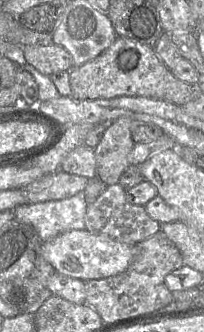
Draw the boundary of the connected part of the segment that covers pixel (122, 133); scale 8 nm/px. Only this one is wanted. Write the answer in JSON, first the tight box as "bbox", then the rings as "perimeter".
{"bbox":[94,117,134,186],"perimeter":[[[121,117],[106,124],[105,132],[94,148],[97,177],[106,186],[118,184],[122,173],[129,166],[128,155],[134,146],[131,137],[134,122],[128,117]]]}

